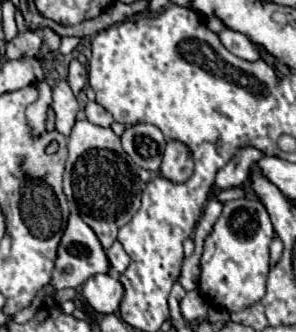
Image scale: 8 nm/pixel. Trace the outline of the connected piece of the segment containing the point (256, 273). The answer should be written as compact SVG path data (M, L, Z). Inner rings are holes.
M259 198L229 200L223 206L219 220L207 234L201 254L199 290L209 296L207 302L221 306L227 312L239 312L257 304L265 296L269 272L269 244L273 238L269 214Z

